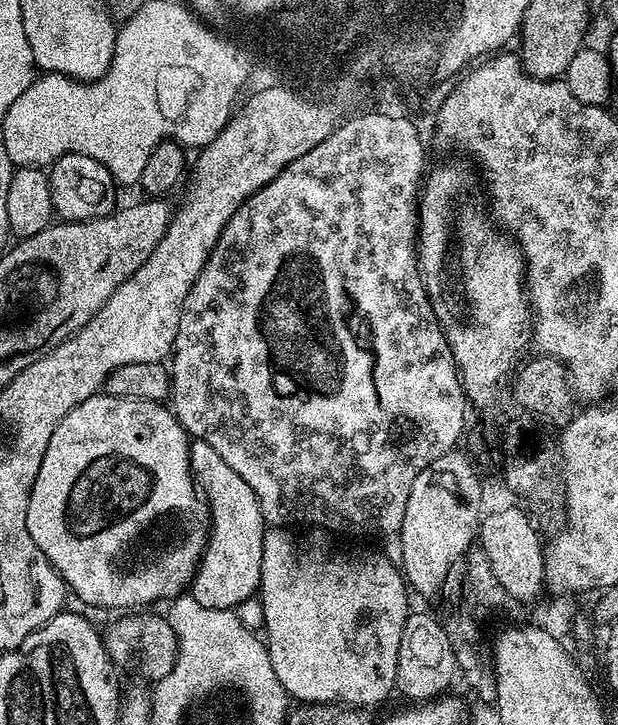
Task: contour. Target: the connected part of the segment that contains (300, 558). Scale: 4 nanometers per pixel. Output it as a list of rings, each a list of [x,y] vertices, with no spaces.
[[[272,526],[265,531],[262,546],[262,574],[258,589],[258,601],[264,607],[264,628],[268,631],[266,643],[270,662],[274,666],[274,674],[278,674],[278,682],[293,701],[306,704],[343,704],[345,706],[373,706],[380,704],[388,695],[393,695],[396,687],[396,671],[398,670],[398,646],[402,642],[404,623],[410,615],[408,608],[409,589],[397,565],[388,561],[383,551],[376,552],[327,552],[324,548],[315,548],[308,540],[295,540],[291,531],[280,526]]]

